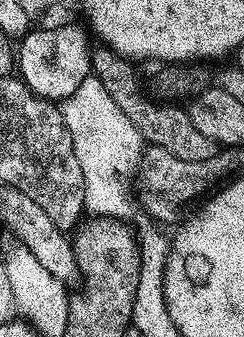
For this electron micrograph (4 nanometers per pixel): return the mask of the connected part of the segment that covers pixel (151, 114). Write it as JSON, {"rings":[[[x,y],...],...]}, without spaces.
{"rings":[[[99,48],[90,54],[90,70],[98,80],[106,84],[106,92],[110,92],[114,104],[130,116],[134,128],[144,137],[148,146],[166,148],[166,152],[174,152],[174,156],[182,156],[182,160],[210,160],[218,149],[218,143],[206,136],[206,132],[194,126],[191,113],[180,104],[161,104],[151,97],[140,95],[140,78],[131,61],[114,50]]]}

